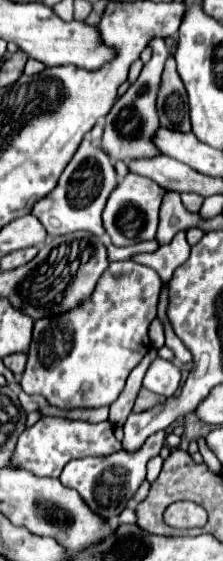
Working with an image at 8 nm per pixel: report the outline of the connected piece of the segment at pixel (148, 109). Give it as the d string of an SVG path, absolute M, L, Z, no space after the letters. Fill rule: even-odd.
M154 37L148 47L152 49L152 59L142 67L140 77L128 87L128 91L118 97L118 101L112 105L110 113L106 115L106 127L102 137L102 149L112 157L120 159L124 163L140 157L154 157L160 155L160 151L152 145L152 133L160 127L158 113L156 113L156 87L160 85L160 75L164 69L164 61L168 57L164 39Z

